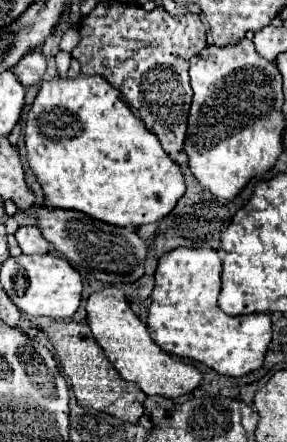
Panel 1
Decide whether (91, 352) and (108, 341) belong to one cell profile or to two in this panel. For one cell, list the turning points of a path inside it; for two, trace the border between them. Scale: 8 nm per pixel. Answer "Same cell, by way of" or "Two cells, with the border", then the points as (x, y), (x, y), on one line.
Two cells, with the border (86, 322), (92, 331), (94, 340), (102, 348), (110, 364), (118, 371), (119, 377), (123, 381), (135, 384), (139, 391), (142, 391), (147, 397)

